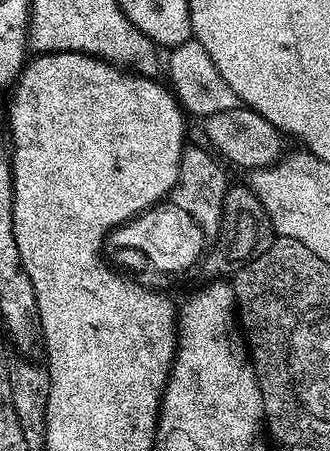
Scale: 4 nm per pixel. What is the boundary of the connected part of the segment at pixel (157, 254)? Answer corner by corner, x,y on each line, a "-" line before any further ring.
171,201
153,204
147,211
116,228
108,236
109,246
116,249
136,249
162,273
180,273
203,258
206,236
201,227
180,206

